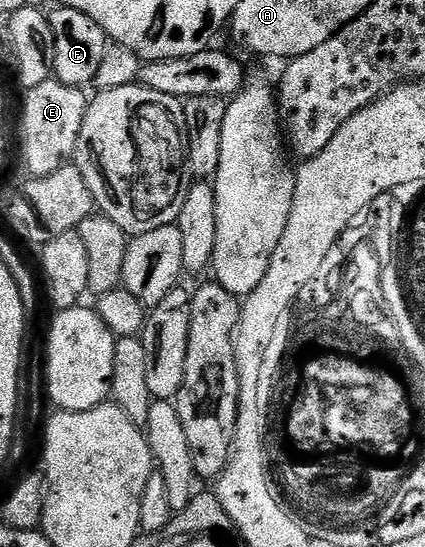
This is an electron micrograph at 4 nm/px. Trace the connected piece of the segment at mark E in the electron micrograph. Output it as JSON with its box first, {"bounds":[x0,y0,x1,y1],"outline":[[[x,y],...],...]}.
{"bounds":[21,79,90,176],"outline":[[[50,79],[24,94],[25,106],[21,109],[21,153],[25,156],[25,165],[32,176],[51,175],[51,171],[62,169],[76,154],[79,131],[83,131],[83,119],[90,102],[85,93],[84,88]]]}

